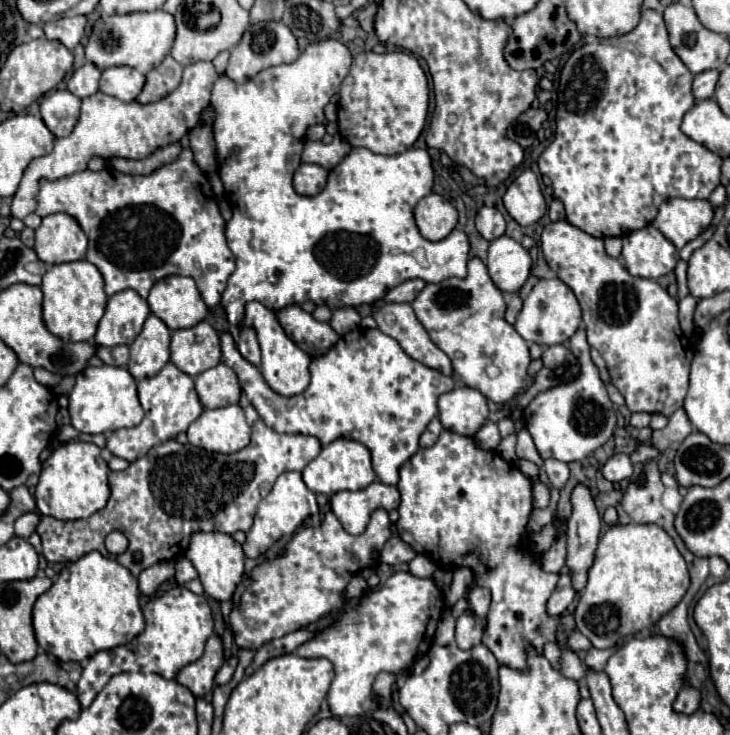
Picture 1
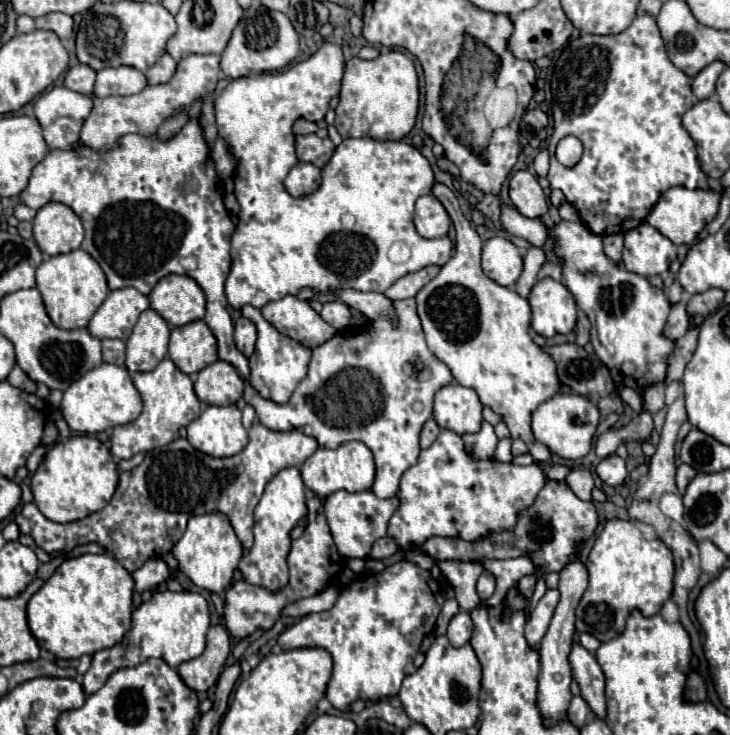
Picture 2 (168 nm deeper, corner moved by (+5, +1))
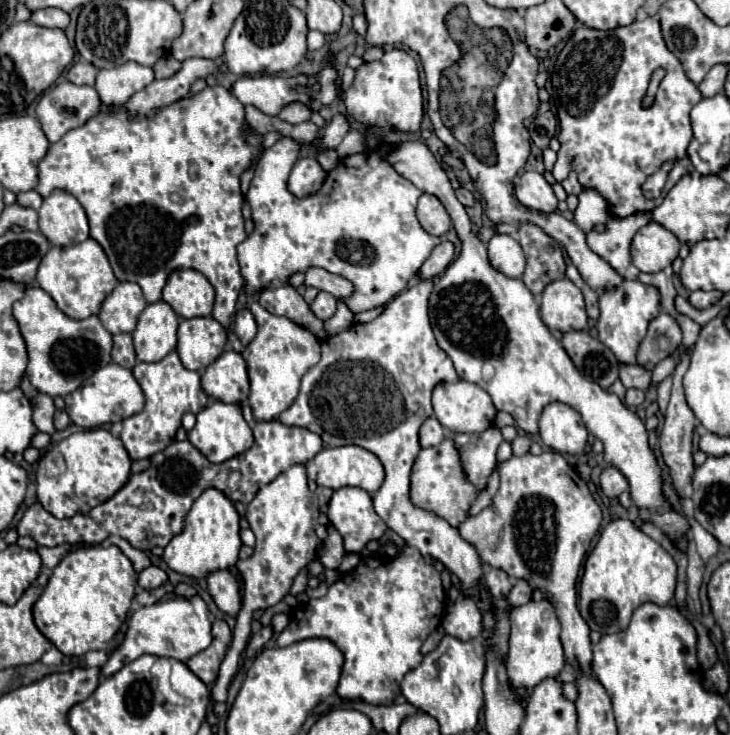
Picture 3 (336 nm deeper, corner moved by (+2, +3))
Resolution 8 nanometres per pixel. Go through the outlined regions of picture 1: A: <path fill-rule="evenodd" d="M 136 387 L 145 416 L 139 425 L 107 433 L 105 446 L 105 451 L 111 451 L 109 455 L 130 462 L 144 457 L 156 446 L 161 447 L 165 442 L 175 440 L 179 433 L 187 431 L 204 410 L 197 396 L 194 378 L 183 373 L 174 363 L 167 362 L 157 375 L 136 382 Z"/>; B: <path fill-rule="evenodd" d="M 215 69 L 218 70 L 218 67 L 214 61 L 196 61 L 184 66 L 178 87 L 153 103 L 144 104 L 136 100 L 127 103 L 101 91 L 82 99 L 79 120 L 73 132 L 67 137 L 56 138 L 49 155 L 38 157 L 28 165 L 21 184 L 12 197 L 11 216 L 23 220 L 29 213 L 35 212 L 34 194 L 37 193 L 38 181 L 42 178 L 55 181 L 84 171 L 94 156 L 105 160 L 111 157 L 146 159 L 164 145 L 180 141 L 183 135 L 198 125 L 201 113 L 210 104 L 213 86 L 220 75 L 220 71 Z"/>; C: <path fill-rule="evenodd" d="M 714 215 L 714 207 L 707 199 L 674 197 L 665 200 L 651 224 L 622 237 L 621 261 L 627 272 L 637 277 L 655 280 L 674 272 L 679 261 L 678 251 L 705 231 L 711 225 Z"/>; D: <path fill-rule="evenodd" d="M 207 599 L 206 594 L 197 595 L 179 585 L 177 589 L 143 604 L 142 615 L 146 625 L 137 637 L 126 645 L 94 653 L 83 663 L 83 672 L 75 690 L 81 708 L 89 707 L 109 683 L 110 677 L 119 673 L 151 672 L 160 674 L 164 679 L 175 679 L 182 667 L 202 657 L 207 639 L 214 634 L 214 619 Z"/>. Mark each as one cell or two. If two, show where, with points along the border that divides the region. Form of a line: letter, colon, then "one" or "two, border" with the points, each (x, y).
A: one
B: one
C: two, border (649, 224), (653, 224), (678, 250)
D: one

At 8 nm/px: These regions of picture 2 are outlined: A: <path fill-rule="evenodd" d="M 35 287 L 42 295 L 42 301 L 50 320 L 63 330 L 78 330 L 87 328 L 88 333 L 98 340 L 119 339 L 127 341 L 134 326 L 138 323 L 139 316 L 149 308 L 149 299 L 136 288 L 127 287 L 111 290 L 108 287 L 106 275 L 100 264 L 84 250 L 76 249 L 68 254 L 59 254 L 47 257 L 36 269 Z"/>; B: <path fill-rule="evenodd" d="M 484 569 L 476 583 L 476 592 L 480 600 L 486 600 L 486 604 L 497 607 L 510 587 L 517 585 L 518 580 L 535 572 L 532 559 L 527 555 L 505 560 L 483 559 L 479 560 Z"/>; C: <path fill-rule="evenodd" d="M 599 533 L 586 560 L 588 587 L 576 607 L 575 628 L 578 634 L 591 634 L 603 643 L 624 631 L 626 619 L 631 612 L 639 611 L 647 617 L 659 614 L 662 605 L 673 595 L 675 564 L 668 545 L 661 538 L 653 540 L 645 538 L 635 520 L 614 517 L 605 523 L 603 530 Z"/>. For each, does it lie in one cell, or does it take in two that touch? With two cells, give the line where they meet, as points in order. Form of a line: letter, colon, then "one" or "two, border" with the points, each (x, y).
A: two, border (110, 291), (91, 316), (87, 327)
B: two, border (485, 570), (495, 579), (494, 591), (487, 600)
C: one

